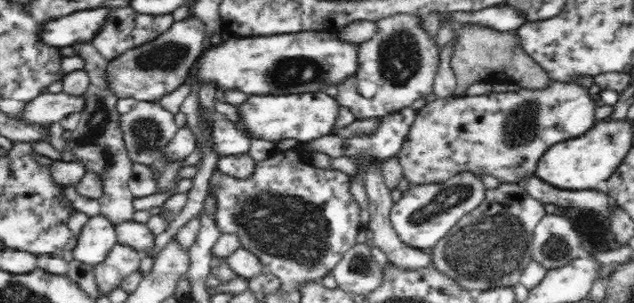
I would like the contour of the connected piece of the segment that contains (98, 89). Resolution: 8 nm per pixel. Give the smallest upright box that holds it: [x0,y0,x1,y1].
[66,42,135,224]

